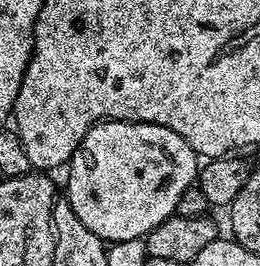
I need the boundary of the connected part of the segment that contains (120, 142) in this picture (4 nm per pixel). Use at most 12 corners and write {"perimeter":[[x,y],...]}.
{"perimeter":[[102,120],[66,201],[103,242],[177,212],[197,152],[172,129]]}

